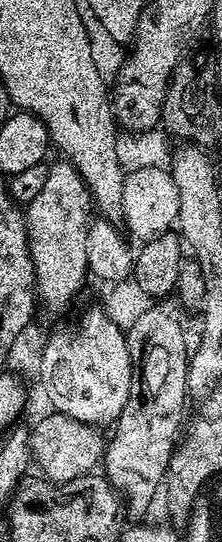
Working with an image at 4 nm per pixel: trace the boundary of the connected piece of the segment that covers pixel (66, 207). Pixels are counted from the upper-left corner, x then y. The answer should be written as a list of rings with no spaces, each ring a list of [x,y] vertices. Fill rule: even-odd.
[[[62,158],[56,161],[56,164],[50,165],[44,189],[37,193],[33,202],[25,205],[25,215],[38,303],[42,307],[44,304],[51,312],[63,312],[70,306],[71,299],[82,290],[83,283],[89,280],[86,240],[93,221],[93,205],[91,192],[81,174],[77,174],[69,161]]]

